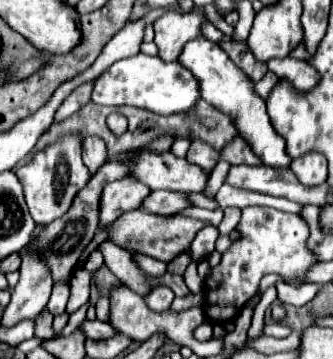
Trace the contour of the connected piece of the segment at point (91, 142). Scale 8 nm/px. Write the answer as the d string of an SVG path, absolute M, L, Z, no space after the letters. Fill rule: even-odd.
M86 136L86 138L84 138L84 146L82 146L82 160L84 160L86 168L88 168L92 174L96 174L98 168L108 160L104 140L100 140L100 138L96 138L96 136Z

